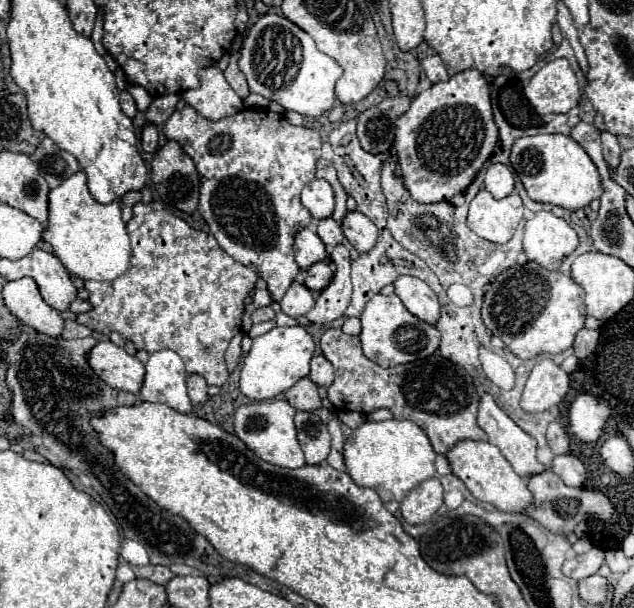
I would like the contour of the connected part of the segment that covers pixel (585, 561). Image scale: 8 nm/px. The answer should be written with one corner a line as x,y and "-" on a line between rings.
594,547
588,553
582,553
582,555
568,559
562,567
562,573
572,579
584,579
584,577
594,575
602,563
604,563
604,551

